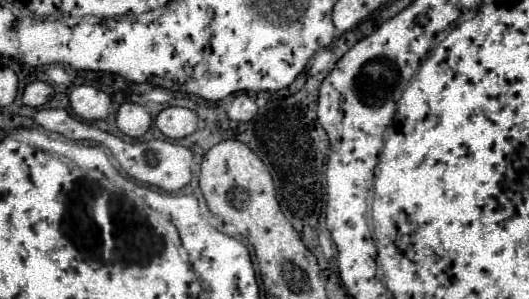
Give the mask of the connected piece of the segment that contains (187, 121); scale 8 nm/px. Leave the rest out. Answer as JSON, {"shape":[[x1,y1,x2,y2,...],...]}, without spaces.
{"shape":[[167,107,157,115,155,125,169,139,181,139,197,129,197,115,185,107]]}

